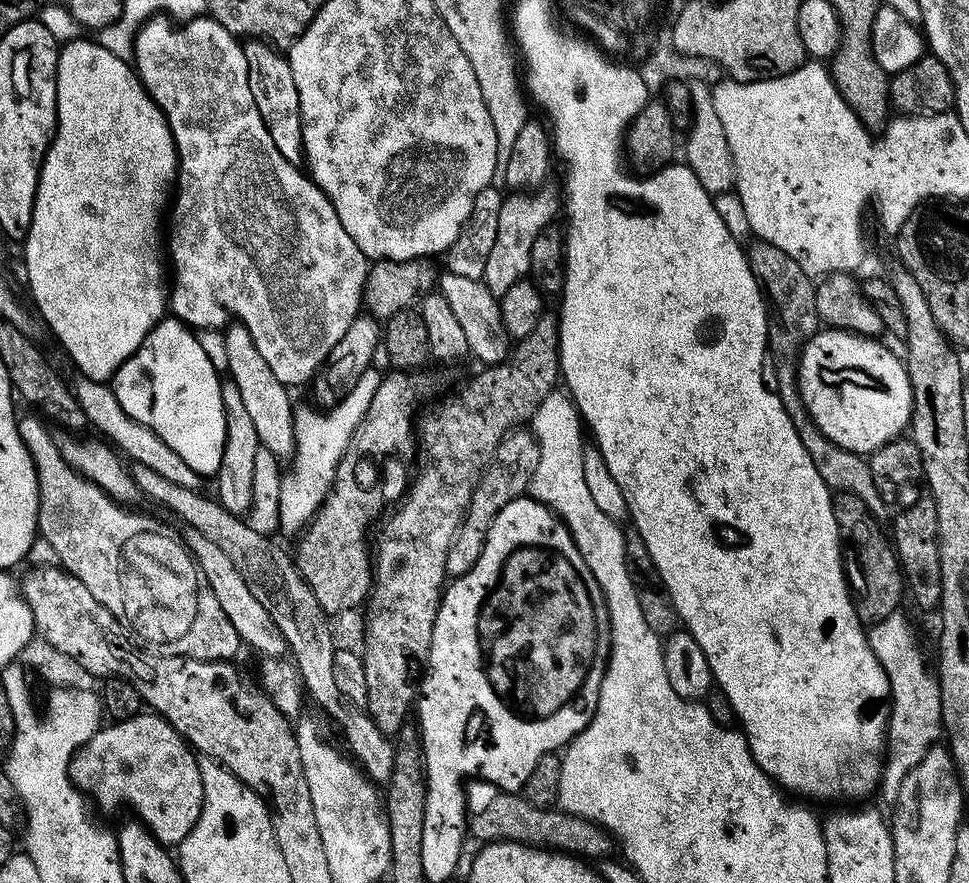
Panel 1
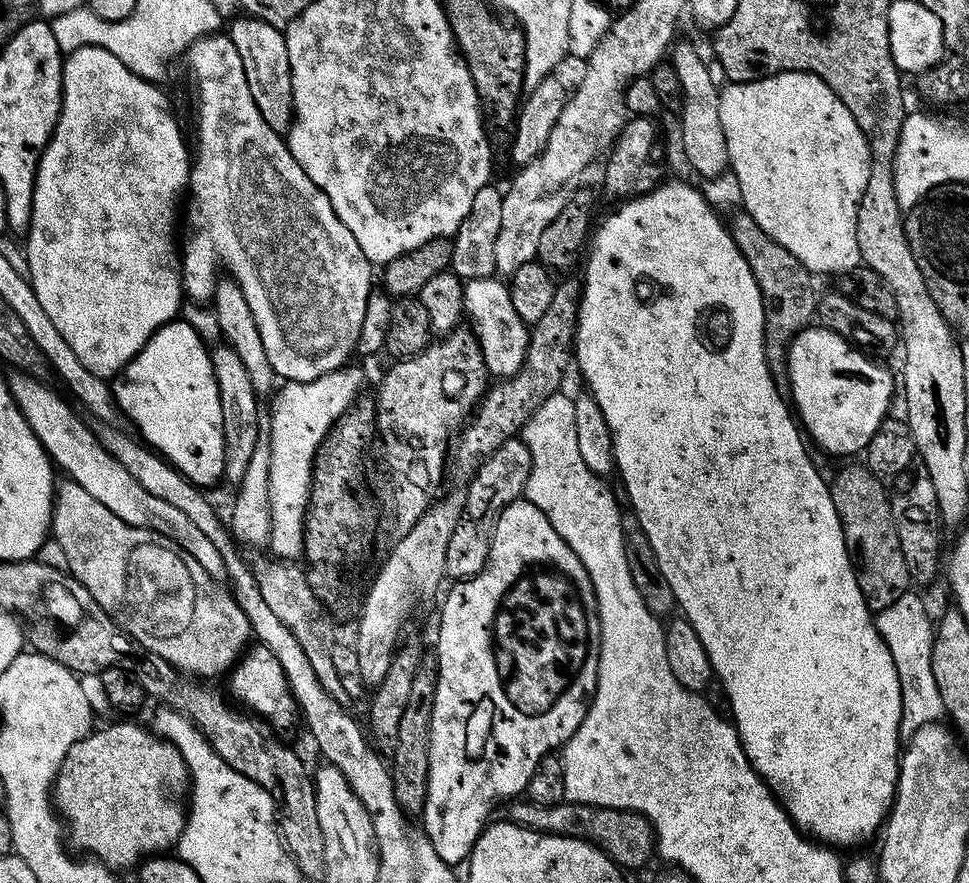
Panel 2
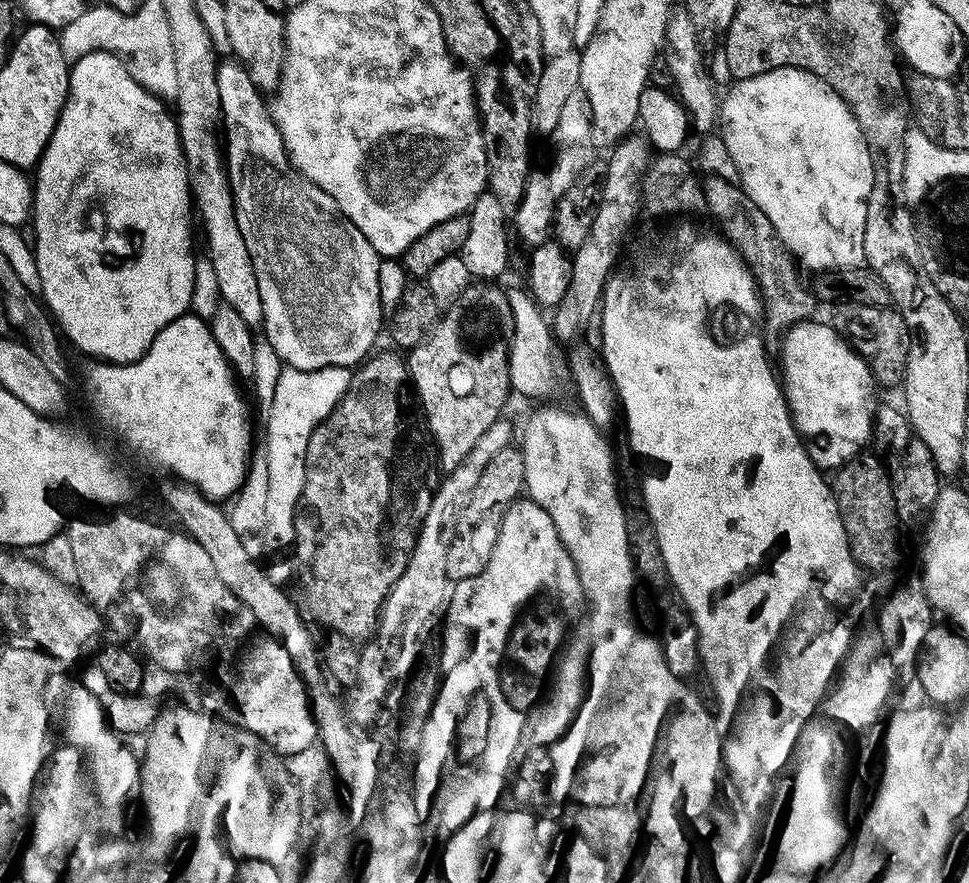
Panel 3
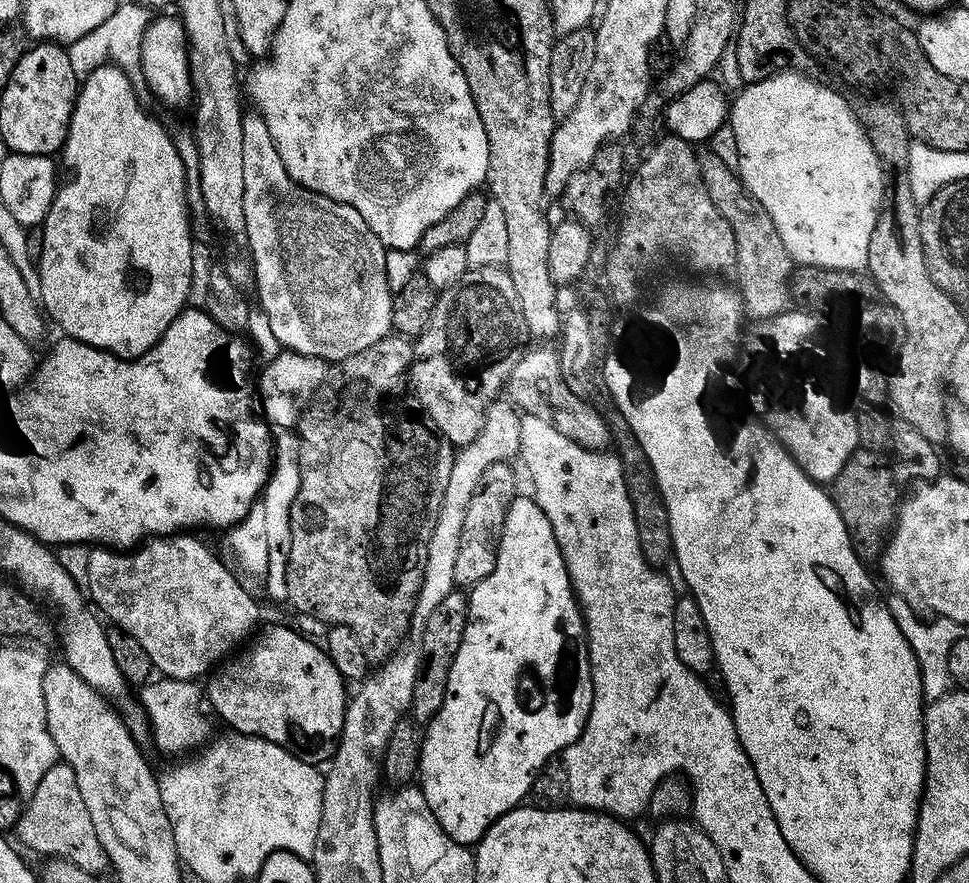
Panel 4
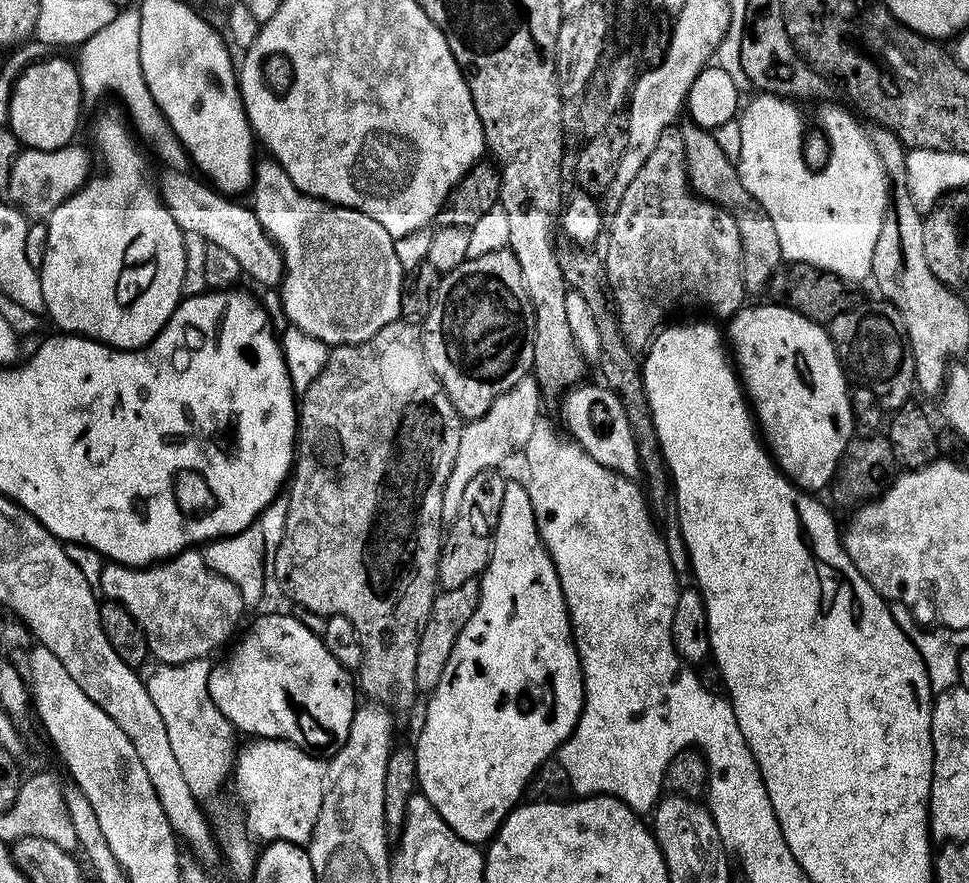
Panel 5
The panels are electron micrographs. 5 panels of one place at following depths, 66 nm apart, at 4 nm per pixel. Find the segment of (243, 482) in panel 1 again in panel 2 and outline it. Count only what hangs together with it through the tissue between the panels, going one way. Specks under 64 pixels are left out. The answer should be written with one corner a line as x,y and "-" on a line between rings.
218,344
211,351
212,369
215,372
215,382
219,388
219,404
222,406
223,436
224,436
224,474
223,479
238,486
246,472
246,465
250,462
250,455
254,454
254,445
257,434
257,414
260,411
258,405
258,393
253,390
253,382
250,381
250,374
246,371
246,366
238,358
238,354
227,344

